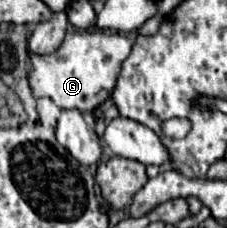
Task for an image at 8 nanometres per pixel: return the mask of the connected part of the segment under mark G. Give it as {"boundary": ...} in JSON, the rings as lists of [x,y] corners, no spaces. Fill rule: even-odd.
{"boundary":[[[67,30],[63,44],[57,52],[47,56],[29,54],[29,82],[33,96],[51,98],[59,108],[77,108],[81,112],[93,112],[103,104],[113,88],[121,68],[121,62],[131,52],[131,40],[119,32],[103,30]]]}

